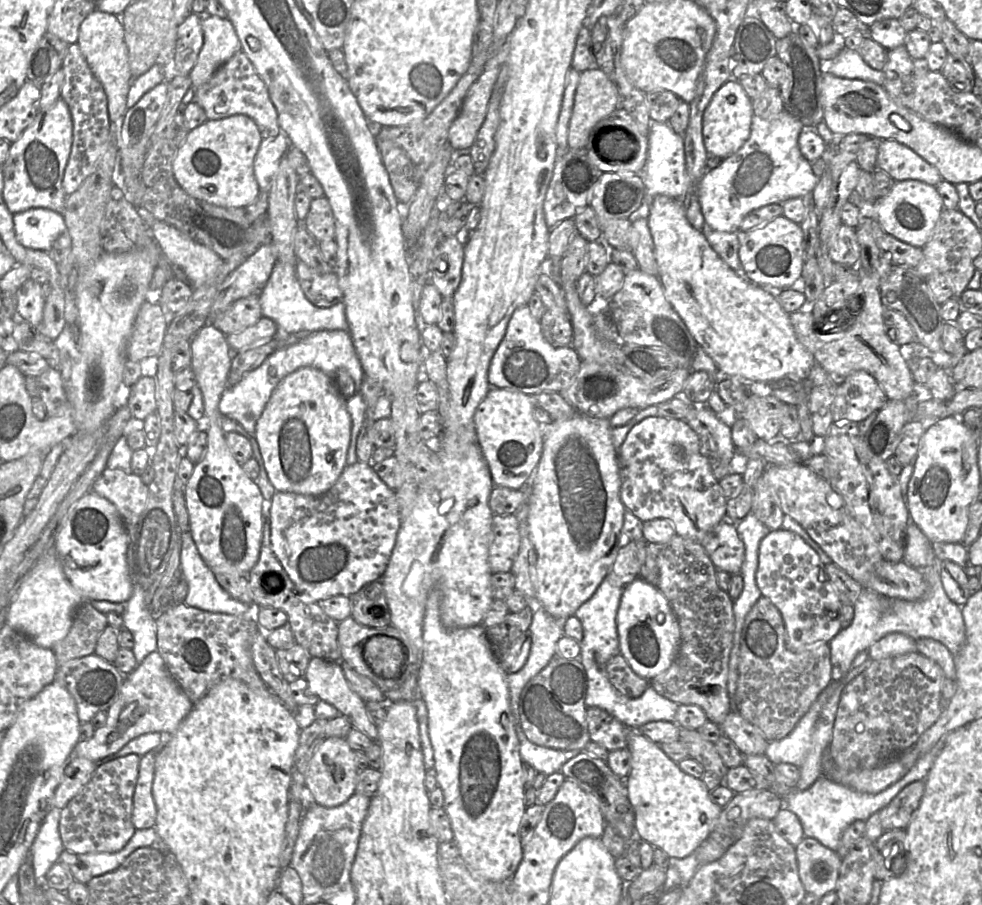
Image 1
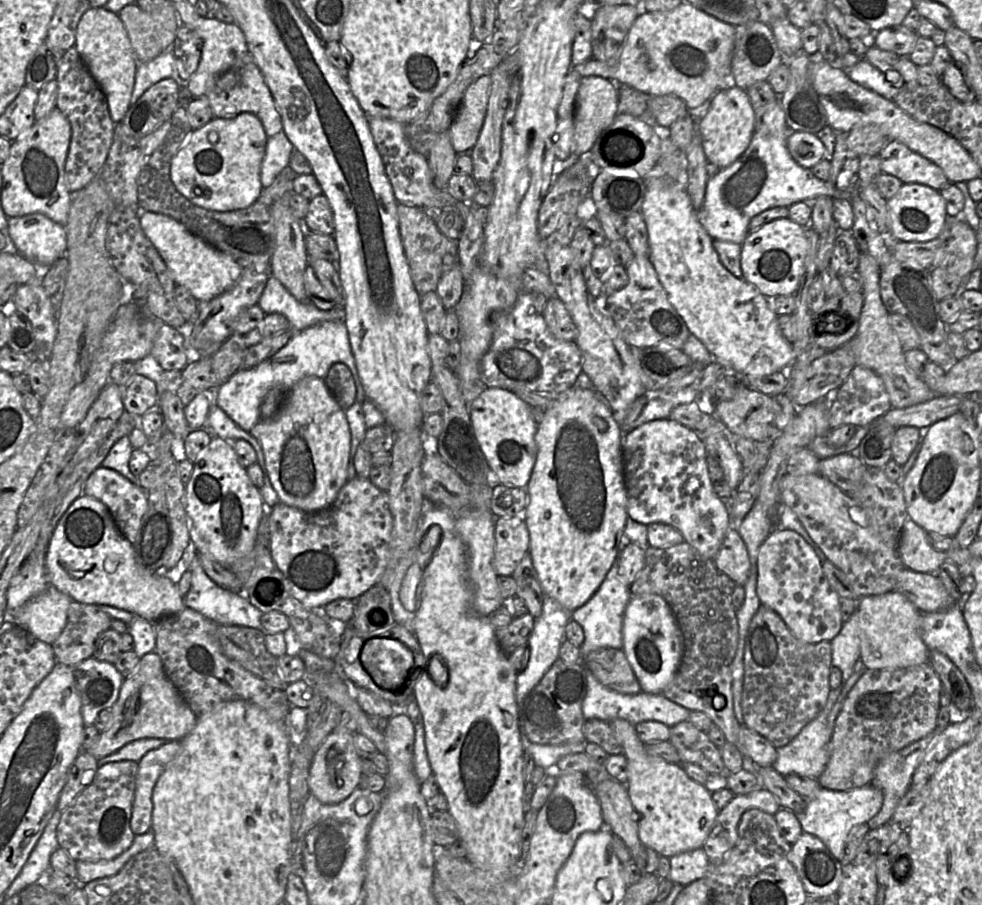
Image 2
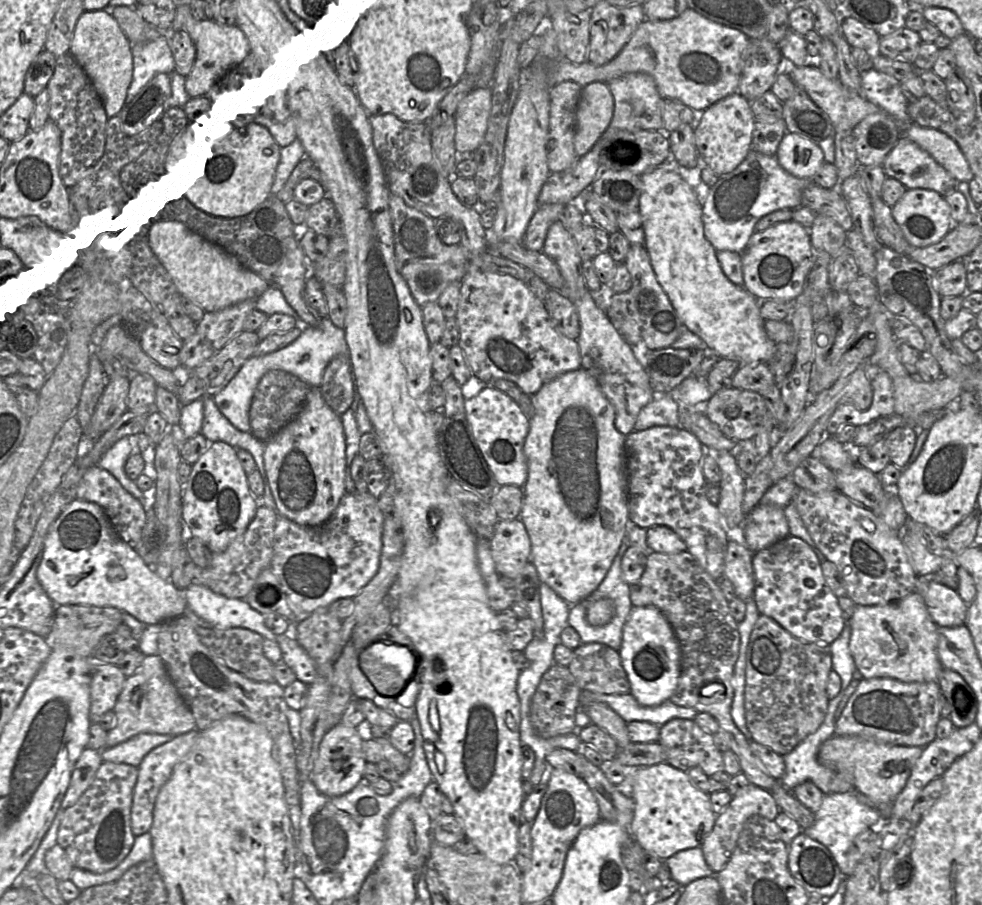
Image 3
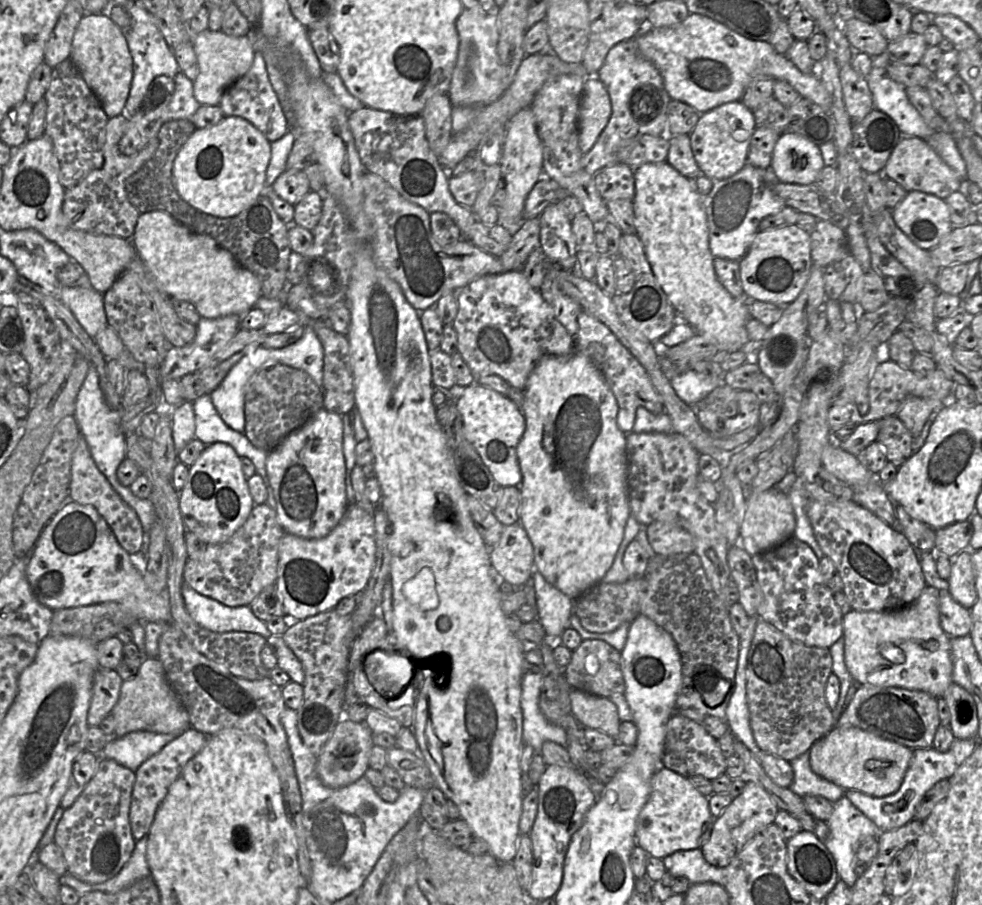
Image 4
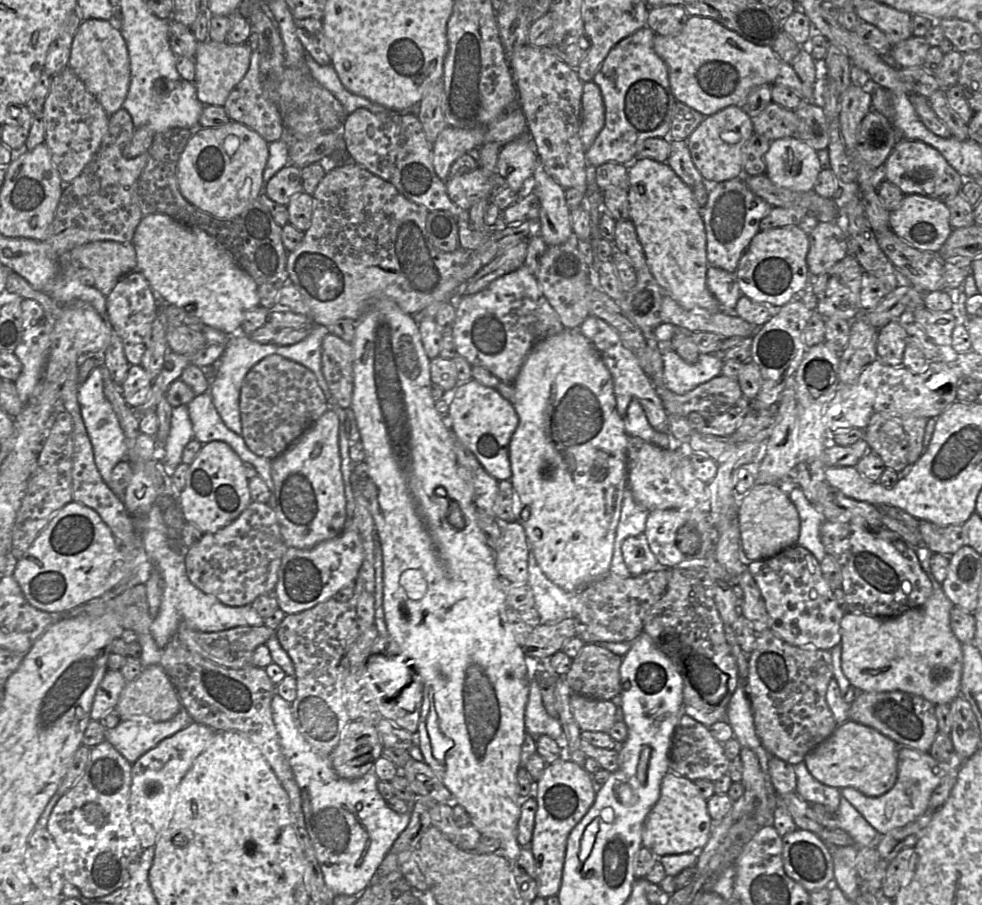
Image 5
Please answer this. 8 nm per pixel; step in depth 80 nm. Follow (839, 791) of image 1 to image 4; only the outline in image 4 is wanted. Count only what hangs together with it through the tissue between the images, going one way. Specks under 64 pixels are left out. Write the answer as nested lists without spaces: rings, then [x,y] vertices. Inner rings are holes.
[[[845,795],[833,803],[833,812],[826,823],[829,828],[829,835],[824,844],[835,860],[839,879],[851,888],[858,878],[854,872],[854,858],[860,844],[868,837],[878,837],[881,831]]]

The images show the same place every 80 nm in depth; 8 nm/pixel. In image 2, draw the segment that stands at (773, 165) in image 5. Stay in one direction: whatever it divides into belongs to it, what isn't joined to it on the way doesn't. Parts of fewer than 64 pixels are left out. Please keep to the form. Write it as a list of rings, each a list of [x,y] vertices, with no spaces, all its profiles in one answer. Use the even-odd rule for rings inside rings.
[[[798,131],[787,137],[787,148],[792,158],[800,166],[811,169],[824,157],[825,147],[817,135]]]

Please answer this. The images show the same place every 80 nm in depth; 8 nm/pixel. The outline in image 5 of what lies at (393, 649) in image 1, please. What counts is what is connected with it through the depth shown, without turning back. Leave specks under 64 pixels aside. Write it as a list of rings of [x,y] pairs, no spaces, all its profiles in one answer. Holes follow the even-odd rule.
[[[372,655],[367,663],[367,671],[374,685],[386,696],[393,696],[409,679],[410,669],[402,661],[386,659],[387,656]]]

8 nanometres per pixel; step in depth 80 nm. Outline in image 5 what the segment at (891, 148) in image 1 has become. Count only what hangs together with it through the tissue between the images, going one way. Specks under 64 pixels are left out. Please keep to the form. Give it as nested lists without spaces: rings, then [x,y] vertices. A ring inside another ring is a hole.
[[[901,138],[883,166],[884,179],[898,186],[906,195],[919,194],[945,201],[961,193],[964,177],[960,175],[933,146]]]

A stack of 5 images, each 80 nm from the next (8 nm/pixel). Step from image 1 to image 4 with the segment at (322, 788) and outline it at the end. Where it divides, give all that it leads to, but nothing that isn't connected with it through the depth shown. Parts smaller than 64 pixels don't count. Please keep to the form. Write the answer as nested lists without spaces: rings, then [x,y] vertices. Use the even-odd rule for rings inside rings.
[[[343,718],[317,757],[316,772],[319,779],[330,788],[341,788],[354,783],[363,777],[369,768],[369,753],[372,746],[372,732],[365,723]]]

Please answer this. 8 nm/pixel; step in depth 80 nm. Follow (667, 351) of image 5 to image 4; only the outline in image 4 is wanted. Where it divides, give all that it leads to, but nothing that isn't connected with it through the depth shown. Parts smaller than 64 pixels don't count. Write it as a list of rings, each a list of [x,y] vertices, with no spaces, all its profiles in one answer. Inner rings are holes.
[[[689,369],[673,378],[670,383],[677,396],[688,405],[703,400],[712,390],[724,384],[722,378],[710,374],[702,374]]]

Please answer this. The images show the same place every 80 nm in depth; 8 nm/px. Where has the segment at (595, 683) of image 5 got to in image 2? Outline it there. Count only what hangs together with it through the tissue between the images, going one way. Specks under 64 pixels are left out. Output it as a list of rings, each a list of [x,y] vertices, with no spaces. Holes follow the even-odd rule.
[[[601,647],[593,650],[585,658],[584,666],[602,685],[613,691],[627,695],[642,692],[622,649]]]

